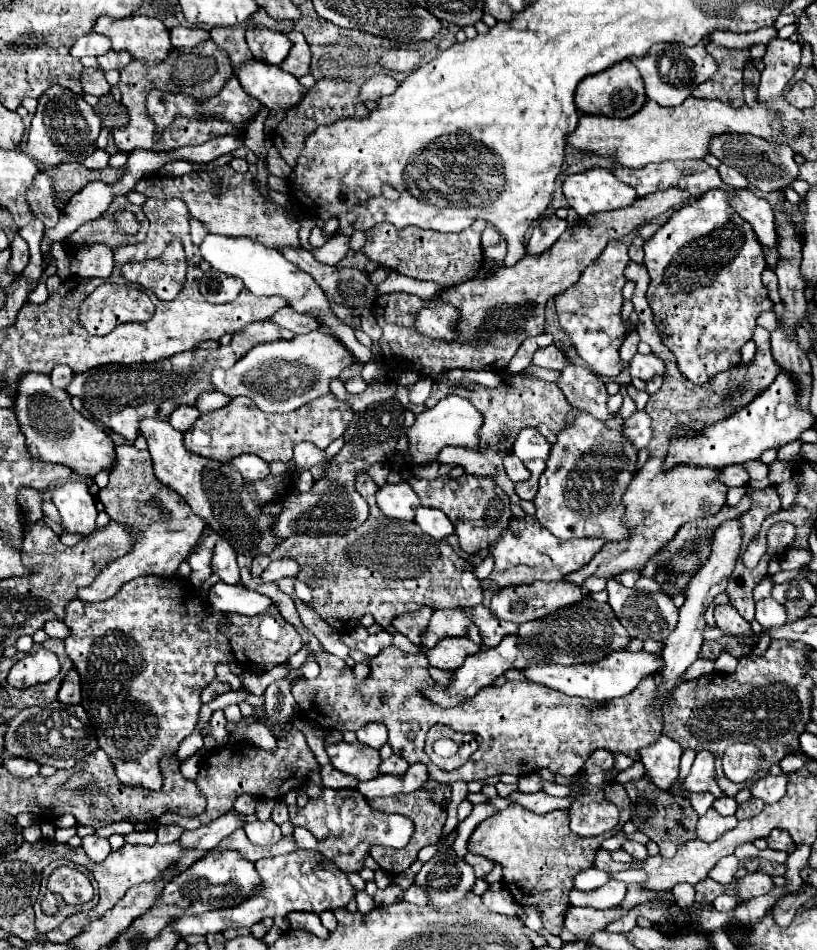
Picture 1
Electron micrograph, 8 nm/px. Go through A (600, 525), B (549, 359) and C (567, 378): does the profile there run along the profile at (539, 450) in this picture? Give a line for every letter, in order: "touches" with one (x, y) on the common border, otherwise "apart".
A: touches (549, 452)
B: apart
C: apart

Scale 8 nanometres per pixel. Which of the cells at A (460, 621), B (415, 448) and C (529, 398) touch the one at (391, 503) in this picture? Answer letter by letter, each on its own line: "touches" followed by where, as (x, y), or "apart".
A: apart
B: apart
C: apart

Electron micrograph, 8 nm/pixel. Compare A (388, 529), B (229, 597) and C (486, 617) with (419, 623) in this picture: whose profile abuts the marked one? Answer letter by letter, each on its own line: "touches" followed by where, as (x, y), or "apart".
A: touches (412, 610)
B: apart
C: apart

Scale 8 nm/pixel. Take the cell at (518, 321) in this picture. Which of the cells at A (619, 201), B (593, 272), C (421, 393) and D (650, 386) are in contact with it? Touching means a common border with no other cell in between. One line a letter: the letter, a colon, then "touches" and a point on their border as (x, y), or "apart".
A: touches (613, 209)
B: touches (587, 265)
C: touches (427, 376)
D: apart

